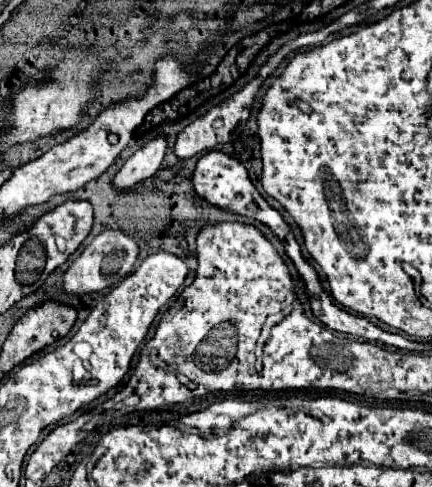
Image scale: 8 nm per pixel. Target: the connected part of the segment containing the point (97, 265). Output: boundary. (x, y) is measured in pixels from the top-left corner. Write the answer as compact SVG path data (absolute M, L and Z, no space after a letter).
M102 230L94 240L82 250L80 258L76 258L64 274L64 290L68 294L86 294L98 292L108 286L118 284L126 274L132 272L138 258L138 244L124 234L122 230Z

